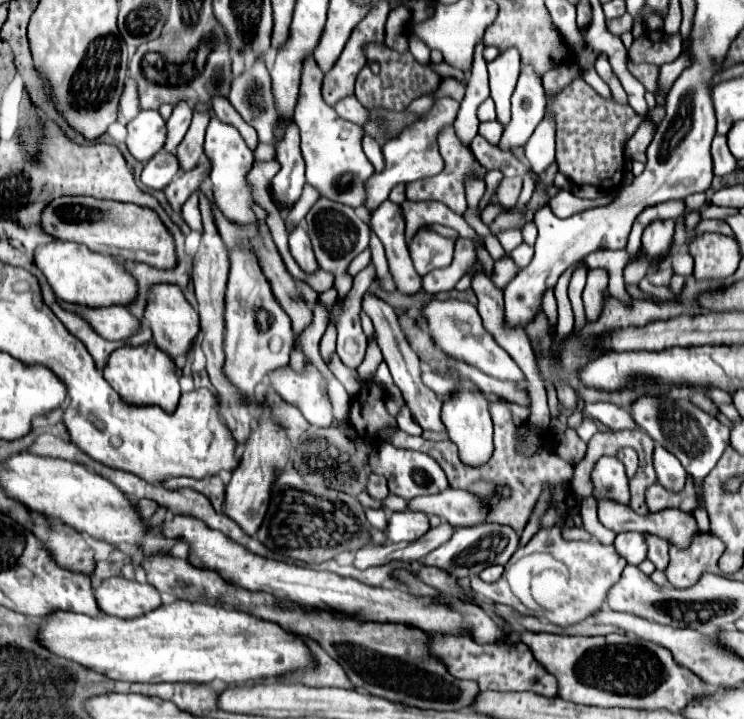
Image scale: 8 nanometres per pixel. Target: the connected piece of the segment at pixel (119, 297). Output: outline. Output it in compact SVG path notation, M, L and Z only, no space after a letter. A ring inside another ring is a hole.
M56 240L46 246L40 246L34 252L32 262L46 276L54 294L66 302L82 306L110 306L110 304L126 306L130 298L134 298L136 294L136 280L126 270L122 270L116 258L92 252L86 246L78 246L74 242Z

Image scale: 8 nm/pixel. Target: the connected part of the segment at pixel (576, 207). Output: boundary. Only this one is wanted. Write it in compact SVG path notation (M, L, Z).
M560 190L558 196L550 200L550 208L552 208L552 212L554 212L558 218L568 218L568 216L572 216L572 214L576 214L576 212L582 212L582 210L605 205L606 196L595 200L582 199L574 196L574 194L568 192L568 190Z

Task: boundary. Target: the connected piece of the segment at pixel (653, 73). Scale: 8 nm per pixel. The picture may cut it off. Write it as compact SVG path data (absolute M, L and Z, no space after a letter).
M628 58L628 70L630 70L630 74L632 74L636 80L640 80L640 82L644 84L644 88L646 88L648 92L658 94L658 90L660 90L660 86L658 86L660 68L658 68L658 66L654 66L654 64L632 64L630 58Z

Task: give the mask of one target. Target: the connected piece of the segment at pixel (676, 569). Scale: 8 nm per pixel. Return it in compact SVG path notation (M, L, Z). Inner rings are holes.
M698 534L688 550L669 546L670 563L665 575L674 588L690 588L704 572L720 574L718 558L724 542L712 534Z

